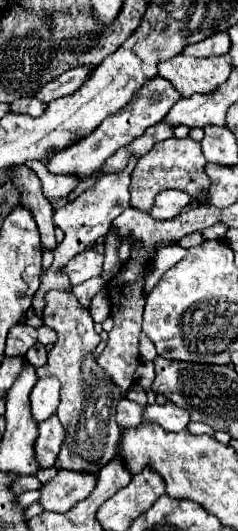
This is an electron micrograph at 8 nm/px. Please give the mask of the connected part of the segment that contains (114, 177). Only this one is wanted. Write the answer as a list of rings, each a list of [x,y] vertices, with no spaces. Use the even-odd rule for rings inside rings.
[[[132,160],[132,162],[130,162],[124,170],[120,170],[120,172],[100,176],[100,180],[98,180],[92,188],[88,188],[82,196],[78,196],[72,204],[66,204],[66,206],[62,206],[60,210],[56,210],[56,214],[54,214],[54,224],[64,230],[64,240],[62,240],[62,242],[58,244],[58,248],[54,250],[54,264],[52,264],[52,268],[42,276],[42,284],[40,284],[38,292],[34,294],[34,310],[36,310],[38,316],[42,316],[44,302],[46,302],[46,300],[44,300],[44,294],[46,294],[48,290],[52,290],[52,288],[56,288],[56,290],[70,290],[70,288],[72,288],[70,282],[68,282],[68,278],[60,274],[60,268],[62,268],[68,260],[72,260],[78,252],[86,250],[88,244],[92,244],[92,242],[98,240],[100,236],[106,236],[106,232],[110,230],[112,220],[114,220],[124,208],[130,206],[130,190],[128,190],[128,186],[130,186],[130,174],[132,174],[134,166],[136,166],[136,160]]]

